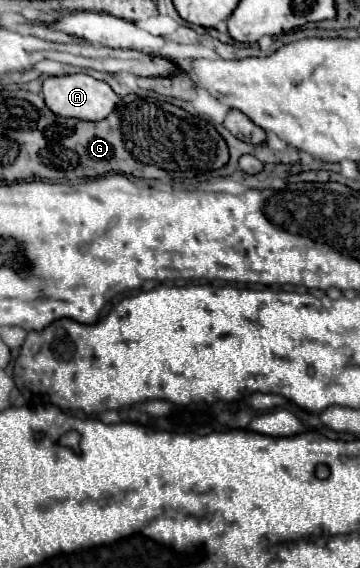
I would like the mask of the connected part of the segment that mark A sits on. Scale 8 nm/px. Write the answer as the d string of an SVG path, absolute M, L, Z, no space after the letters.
M63 74L51 76L43 82L43 96L47 108L63 118L81 118L81 120L103 120L122 104L122 99L111 90L107 82L95 80L89 74Z

